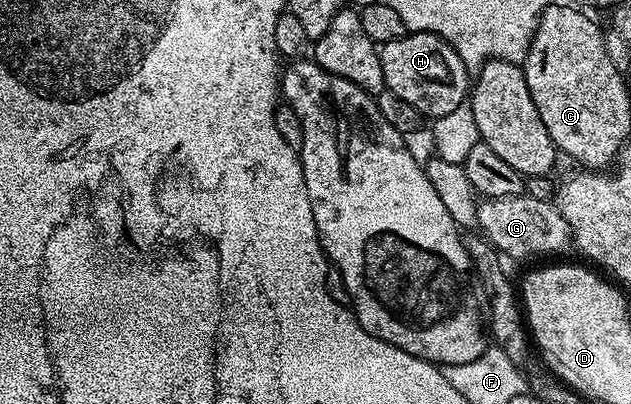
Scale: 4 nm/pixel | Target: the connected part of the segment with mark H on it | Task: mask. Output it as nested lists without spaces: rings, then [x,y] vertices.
[[[407,32],[400,39],[392,39],[388,44],[381,46],[380,67],[384,67],[384,83],[387,89],[391,89],[404,103],[412,103],[412,107],[420,110],[423,118],[433,119],[443,117],[452,111],[456,111],[461,105],[467,104],[468,94],[472,89],[472,73],[460,55],[454,50],[454,46],[448,44],[442,37],[435,33]]]

